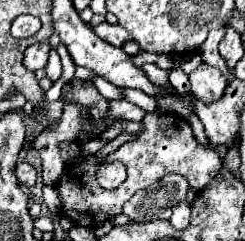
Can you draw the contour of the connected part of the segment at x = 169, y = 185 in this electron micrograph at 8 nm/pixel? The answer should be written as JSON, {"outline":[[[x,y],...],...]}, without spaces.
{"outline":[[[166,175],[166,179],[160,179],[158,183],[152,183],[148,189],[142,189],[136,195],[132,195],[124,203],[122,213],[130,219],[130,223],[170,219],[170,207],[184,201],[188,189],[190,187],[182,175]]]}

